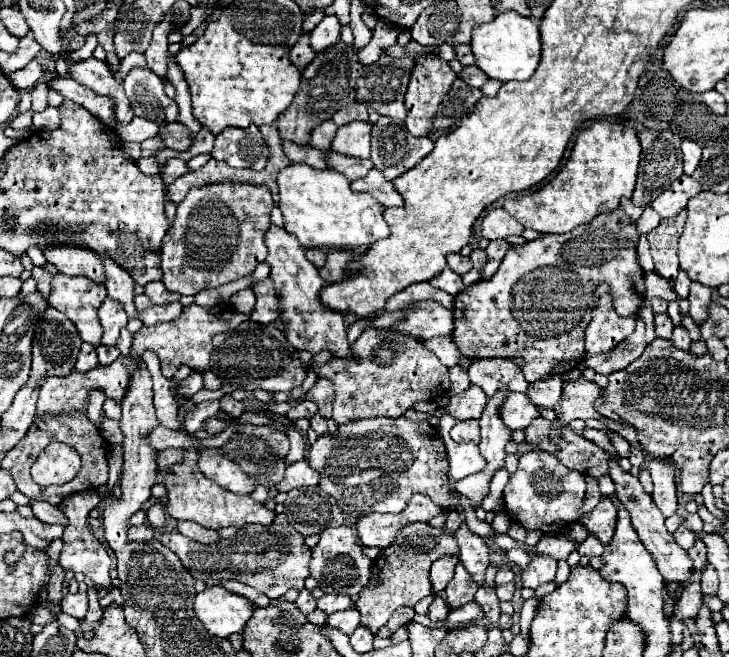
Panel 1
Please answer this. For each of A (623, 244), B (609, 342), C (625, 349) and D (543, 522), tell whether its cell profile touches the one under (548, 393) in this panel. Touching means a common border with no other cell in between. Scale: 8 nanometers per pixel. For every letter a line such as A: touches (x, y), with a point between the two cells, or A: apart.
A: touches (544, 378)
B: apart
C: apart
D: apart

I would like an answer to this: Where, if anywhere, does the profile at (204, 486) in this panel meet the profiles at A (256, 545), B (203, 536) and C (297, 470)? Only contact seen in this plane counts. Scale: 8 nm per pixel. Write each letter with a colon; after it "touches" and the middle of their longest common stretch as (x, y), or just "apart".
A: touches (259, 524)
B: touches (197, 524)
C: apart

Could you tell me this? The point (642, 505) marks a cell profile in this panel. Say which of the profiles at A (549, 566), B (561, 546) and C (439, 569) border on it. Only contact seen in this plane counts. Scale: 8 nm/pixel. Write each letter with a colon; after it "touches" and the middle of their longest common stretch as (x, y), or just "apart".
A: apart
B: apart
C: apart

